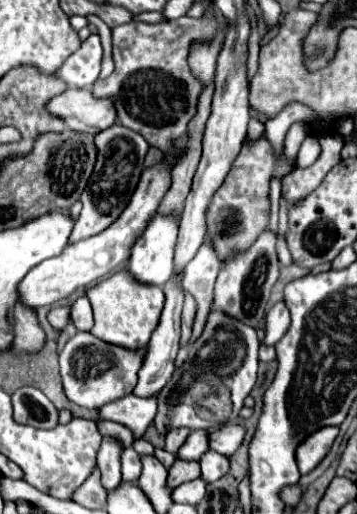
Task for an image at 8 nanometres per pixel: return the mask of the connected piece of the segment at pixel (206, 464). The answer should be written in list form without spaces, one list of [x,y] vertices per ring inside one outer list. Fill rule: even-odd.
[[[206,451],[200,459],[200,467],[202,467],[202,479],[206,483],[212,483],[216,479],[220,479],[222,475],[226,475],[228,471],[228,457],[216,453],[216,451]]]

